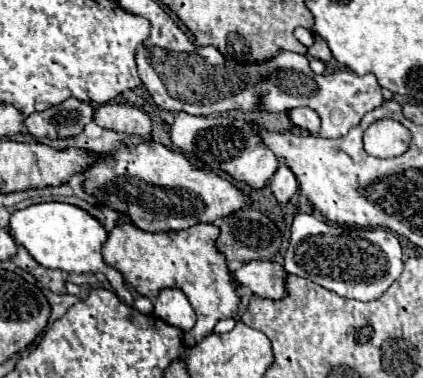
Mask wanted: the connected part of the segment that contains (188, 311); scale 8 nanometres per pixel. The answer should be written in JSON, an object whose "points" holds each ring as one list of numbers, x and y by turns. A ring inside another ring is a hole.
{"points":[[162,289,156,297,154,313,182,331,190,331,196,323,196,313,180,289]]}

